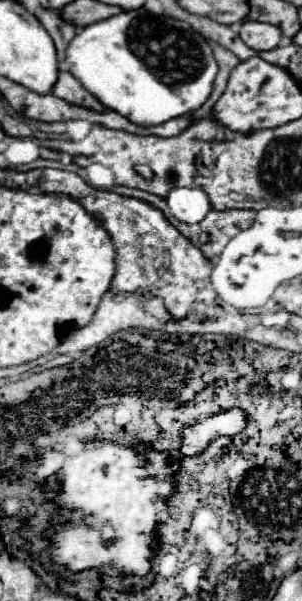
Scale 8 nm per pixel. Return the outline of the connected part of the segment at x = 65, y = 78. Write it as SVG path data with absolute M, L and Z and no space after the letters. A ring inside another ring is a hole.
M60 71L58 83L54 87L54 95L62 97L66 103L72 103L72 105L78 105L78 107L86 107L86 109L92 109L92 111L98 111L98 113L106 111L102 107L102 103L92 93L88 93L80 85L80 81L74 75L70 75L68 71Z

